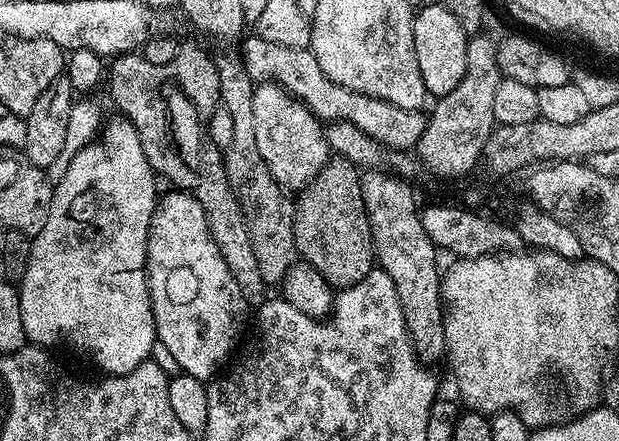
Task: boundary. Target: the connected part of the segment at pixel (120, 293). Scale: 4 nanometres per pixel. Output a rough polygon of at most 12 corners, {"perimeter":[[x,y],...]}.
{"perimeter":[[130,119],[69,161],[21,325],[100,372],[148,362],[155,172]]}

